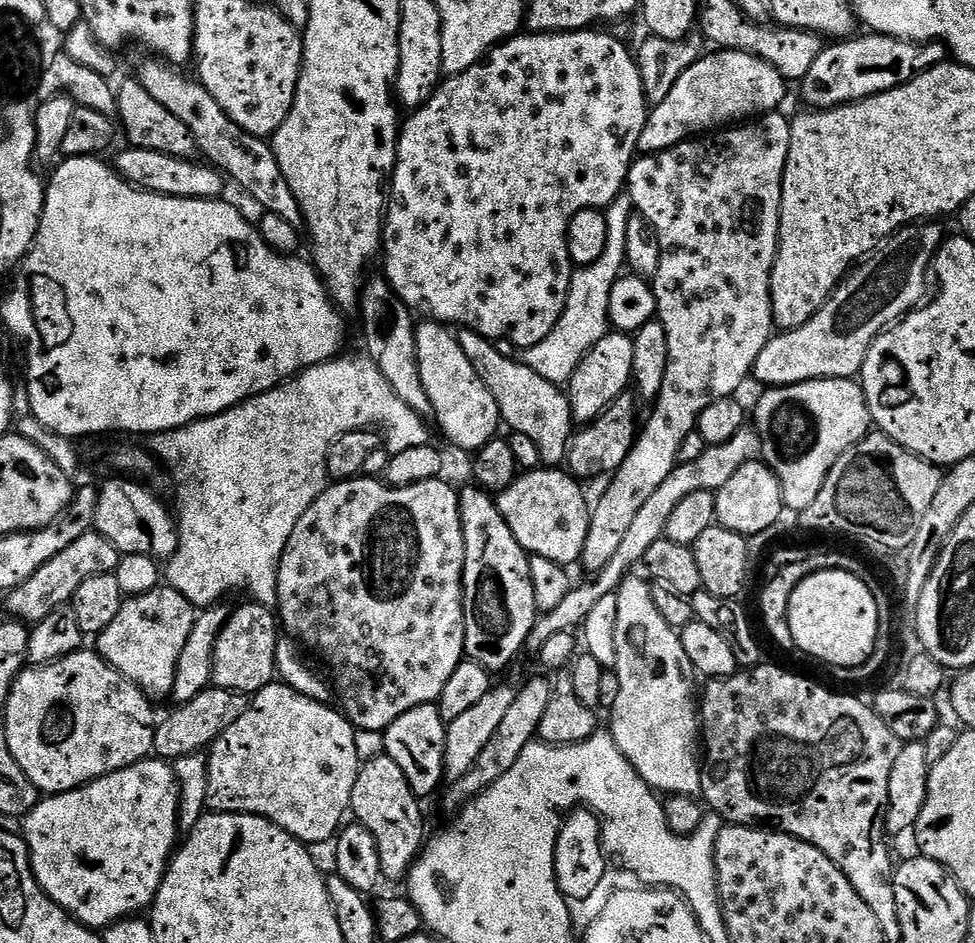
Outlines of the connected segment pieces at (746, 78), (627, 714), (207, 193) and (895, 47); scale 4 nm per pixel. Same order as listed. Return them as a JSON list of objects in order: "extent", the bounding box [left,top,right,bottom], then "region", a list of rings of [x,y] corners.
[{"extent":[640,50,786,153],"region":[[[716,50],[713,53],[713,56],[701,55],[674,82],[674,90],[666,94],[664,101],[649,111],[640,139],[641,153],[664,152],[683,140],[751,121],[781,107],[786,81],[777,68],[748,52]]]},{"extent":[610,574,702,796],"region":[[[635,574],[621,581],[618,598],[618,658],[615,672],[618,674],[618,702],[610,709],[612,728],[610,734],[622,750],[622,754],[634,766],[634,770],[657,793],[668,796],[701,795],[700,770],[702,767],[702,725],[698,715],[698,688],[692,685],[694,673],[686,650],[682,650],[680,633],[671,628],[658,614],[652,597],[653,585],[647,579],[639,580]]]},{"extent":[114,146,226,200],"region":[[[124,146],[124,149],[117,154],[116,160],[114,159],[114,167],[118,175],[142,192],[187,200],[214,200],[223,197],[226,180],[221,169],[214,168],[207,162],[196,163],[195,159],[183,160],[174,158],[170,154],[162,154],[158,150],[142,150],[131,146]]]},{"extent":[802,34,946,110],"region":[[[858,34],[853,38],[829,43],[814,58],[810,74],[802,81],[804,100],[809,109],[823,110],[840,108],[843,104],[856,104],[871,96],[877,96],[909,84],[915,76],[928,68],[935,68],[946,60],[943,44],[933,42],[926,45],[912,43],[911,40],[899,40],[893,36],[879,34]]]}]

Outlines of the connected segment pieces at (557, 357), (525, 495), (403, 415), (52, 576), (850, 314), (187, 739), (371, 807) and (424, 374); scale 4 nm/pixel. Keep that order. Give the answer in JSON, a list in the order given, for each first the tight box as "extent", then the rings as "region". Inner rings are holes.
[{"extent":[522,194,634,385],"region":[[[621,194],[613,204],[608,205],[606,215],[608,217],[608,233],[606,234],[606,250],[602,250],[602,258],[598,258],[598,262],[594,262],[590,266],[576,268],[573,271],[566,306],[562,310],[562,318],[558,318],[554,330],[550,330],[546,339],[538,342],[533,348],[523,349],[522,352],[522,363],[530,366],[530,370],[534,370],[534,374],[542,374],[542,378],[546,378],[552,384],[567,385],[568,379],[574,374],[574,370],[578,370],[582,358],[586,358],[586,354],[590,354],[590,350],[594,350],[594,346],[598,346],[598,342],[602,342],[602,338],[608,335],[610,331],[608,323],[610,318],[610,290],[614,290],[614,282],[620,279],[626,268],[624,262],[626,258],[626,226],[634,215],[631,198],[627,194]]]},{"extent":[499,466,590,566],"region":[[[541,466],[517,475],[506,491],[499,493],[500,513],[514,538],[532,556],[550,558],[565,566],[575,565],[586,546],[590,500],[584,497],[581,481],[567,471]]]},{"extent":[151,354,429,610],"region":[[[360,354],[353,360],[340,360],[333,358],[324,364],[316,364],[313,368],[306,368],[303,372],[286,380],[277,388],[271,388],[269,392],[264,392],[261,396],[251,396],[243,404],[237,404],[236,407],[219,412],[217,416],[208,416],[205,420],[195,420],[193,424],[187,424],[185,428],[176,428],[172,432],[157,432],[151,437],[151,451],[164,459],[166,467],[172,471],[172,480],[176,483],[176,496],[180,499],[180,512],[178,511],[178,527],[180,529],[180,545],[176,547],[176,552],[170,557],[172,564],[171,587],[181,592],[192,606],[198,610],[213,607],[221,603],[224,593],[232,593],[237,588],[247,592],[247,595],[254,601],[260,598],[254,592],[254,586],[248,589],[248,584],[268,584],[272,580],[272,564],[278,568],[280,559],[276,557],[276,552],[284,553],[286,542],[290,534],[294,534],[294,526],[298,526],[298,518],[310,510],[310,506],[320,497],[321,492],[326,487],[326,473],[328,470],[328,447],[335,442],[342,434],[353,432],[359,428],[372,428],[384,424],[382,427],[382,440],[386,445],[388,452],[401,452],[410,450],[410,446],[422,446],[429,443],[428,428],[425,417],[419,416],[413,408],[410,407],[398,394],[394,394],[394,386],[382,378],[382,370],[366,354]]]},{"extent":[7,530,121,626],"region":[[[93,530],[82,534],[78,542],[70,542],[62,554],[54,554],[34,578],[22,582],[13,592],[7,593],[9,617],[15,618],[29,626],[42,622],[46,614],[54,614],[54,610],[65,607],[71,601],[72,595],[86,582],[86,578],[101,576],[107,572],[115,573],[121,553],[106,538],[102,538],[99,532]]]},{"extent":[754,222,946,388],"region":[[[917,222],[901,228],[840,281],[835,292],[806,322],[773,335],[758,354],[754,380],[760,386],[785,388],[807,380],[847,380],[861,375],[872,344],[881,332],[909,315],[924,296],[924,275],[929,275],[946,237],[936,222]]]},{"extent":[152,686,250,762],"region":[[[209,686],[190,702],[179,705],[168,717],[161,719],[156,726],[156,737],[152,743],[155,755],[165,762],[173,762],[186,755],[203,753],[220,735],[242,714],[246,714],[250,700],[243,692],[231,692]]]},{"extent":[350,754,425,880],"region":[[[385,754],[361,763],[360,773],[354,782],[350,812],[355,823],[374,834],[378,862],[382,862],[382,877],[400,880],[404,876],[405,879],[425,847],[424,816],[420,813],[420,804],[414,790],[410,790],[410,782],[406,782],[406,774],[402,774],[394,758]]]},{"extent":[416,322,502,454],"region":[[[424,322],[416,329],[416,349],[418,350],[418,370],[422,378],[422,386],[426,390],[426,398],[432,407],[432,416],[438,427],[444,431],[444,436],[456,448],[475,454],[482,446],[497,439],[499,428],[502,428],[498,402],[494,402],[494,394],[486,390],[482,378],[478,378],[478,370],[470,366],[470,358],[462,354],[457,333],[451,327],[439,322]]]}]

